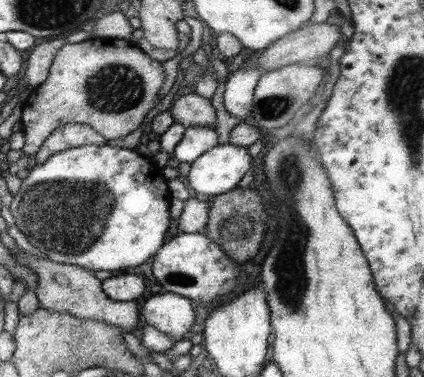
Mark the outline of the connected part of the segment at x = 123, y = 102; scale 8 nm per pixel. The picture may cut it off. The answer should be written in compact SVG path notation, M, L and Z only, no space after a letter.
M101 38L77 43L71 40L65 43L51 64L47 81L31 89L29 98L22 106L20 123L25 136L23 154L37 155L49 134L66 123L90 125L107 141L129 135L142 124L147 113L159 103L157 94L165 83L165 71L161 64L162 61L152 59L129 40Z

